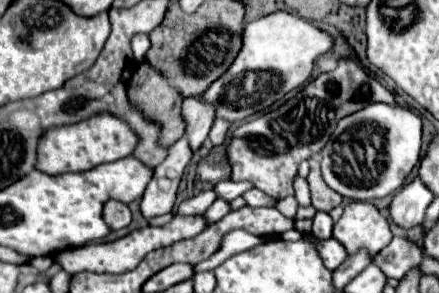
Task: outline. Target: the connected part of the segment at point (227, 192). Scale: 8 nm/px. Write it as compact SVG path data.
M228 180L228 182L216 184L216 194L224 200L234 200L234 198L242 196L244 192L248 192L252 188L254 188L252 182L232 182L232 180Z

